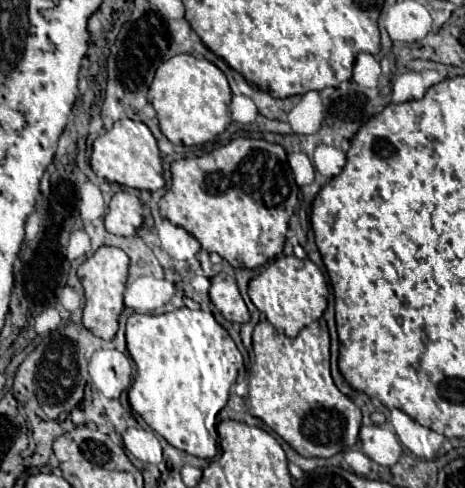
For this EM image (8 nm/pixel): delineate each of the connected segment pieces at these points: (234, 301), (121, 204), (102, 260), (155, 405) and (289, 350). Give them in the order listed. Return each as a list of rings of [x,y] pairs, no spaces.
[[[218,273],[216,277],[212,277],[212,287],[210,287],[210,299],[216,305],[216,309],[232,323],[246,323],[250,321],[250,313],[248,307],[238,291],[236,279],[226,275],[226,273]]]
[[[128,191],[114,193],[108,205],[108,213],[104,217],[106,229],[114,235],[130,237],[130,235],[136,235],[142,221],[144,221],[144,215],[142,215],[140,199]]]
[[[100,247],[92,257],[88,257],[78,267],[78,277],[82,281],[84,293],[86,293],[86,305],[82,323],[86,329],[92,331],[96,337],[112,341],[118,331],[118,317],[124,309],[124,289],[128,279],[128,255],[122,249],[116,247]]]
[[[180,307],[162,315],[132,313],[126,323],[126,343],[138,371],[128,391],[132,409],[142,415],[142,419],[176,449],[182,449],[202,459],[219,459],[216,441],[217,416],[226,405],[230,387],[236,381],[238,369],[244,363],[242,353],[238,351],[228,331],[214,319],[210,311]]]
[[[260,321],[252,333],[252,345],[256,359],[246,397],[246,411],[250,415],[262,419],[302,457],[334,457],[336,453],[342,453],[356,445],[362,425],[362,411],[344,393],[340,393],[332,381],[330,335],[327,329],[308,325],[294,339],[290,339],[284,333],[278,333],[268,321]]]

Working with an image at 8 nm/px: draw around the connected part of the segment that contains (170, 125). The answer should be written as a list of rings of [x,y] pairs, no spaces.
[[[176,55],[164,61],[150,85],[148,101],[156,109],[160,131],[174,145],[202,145],[220,135],[230,123],[230,105],[232,91],[226,81],[226,75],[208,59],[194,55]]]

